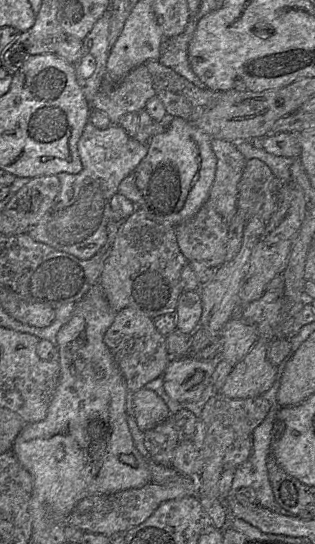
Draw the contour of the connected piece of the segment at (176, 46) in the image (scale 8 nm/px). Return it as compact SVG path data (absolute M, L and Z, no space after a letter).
M198 18L190 20L189 25L185 27L185 30L181 34L165 38L158 60L197 87L202 88L204 85L191 69L187 53L188 44L193 36L198 20Z

